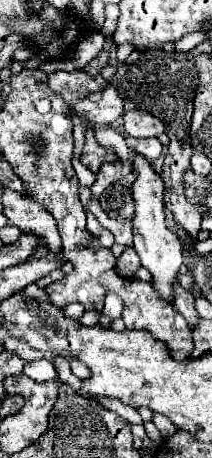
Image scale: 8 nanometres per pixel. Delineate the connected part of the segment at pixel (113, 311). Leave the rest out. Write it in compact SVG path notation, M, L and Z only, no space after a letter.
M107 292L107 296L105 296L105 306L103 306L103 316L101 316L99 324L105 326L105 328L109 328L109 324L111 324L115 318L121 316L121 310L123 310L121 298L119 298L117 294L113 294L113 292Z

